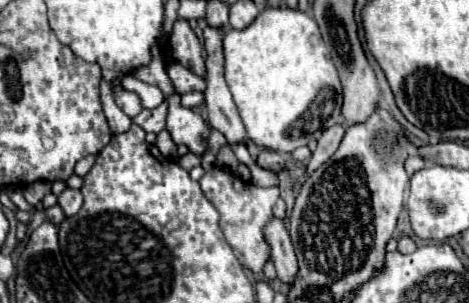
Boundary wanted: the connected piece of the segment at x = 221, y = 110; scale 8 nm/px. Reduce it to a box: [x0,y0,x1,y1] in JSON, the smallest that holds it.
[203,27,247,145]

